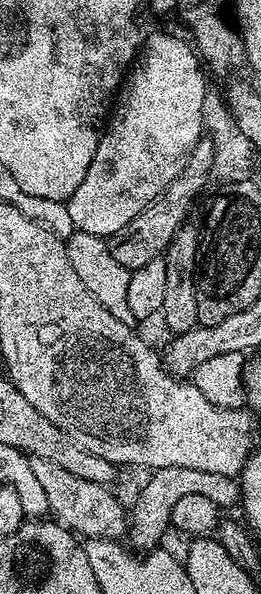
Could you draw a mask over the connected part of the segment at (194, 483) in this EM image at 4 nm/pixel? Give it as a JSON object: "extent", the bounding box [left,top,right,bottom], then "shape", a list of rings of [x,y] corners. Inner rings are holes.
{"extent":[126,466,241,554],"shape":[[[170,466],[155,469],[149,476],[152,477],[143,481],[137,501],[130,507],[126,533],[127,543],[140,554],[161,547],[160,539],[170,532],[174,506],[180,499],[186,498],[186,494],[206,494],[206,498],[210,498],[221,510],[228,510],[235,500],[237,503],[241,499],[239,483],[226,474],[210,474],[207,470],[188,470],[182,466]]]}

